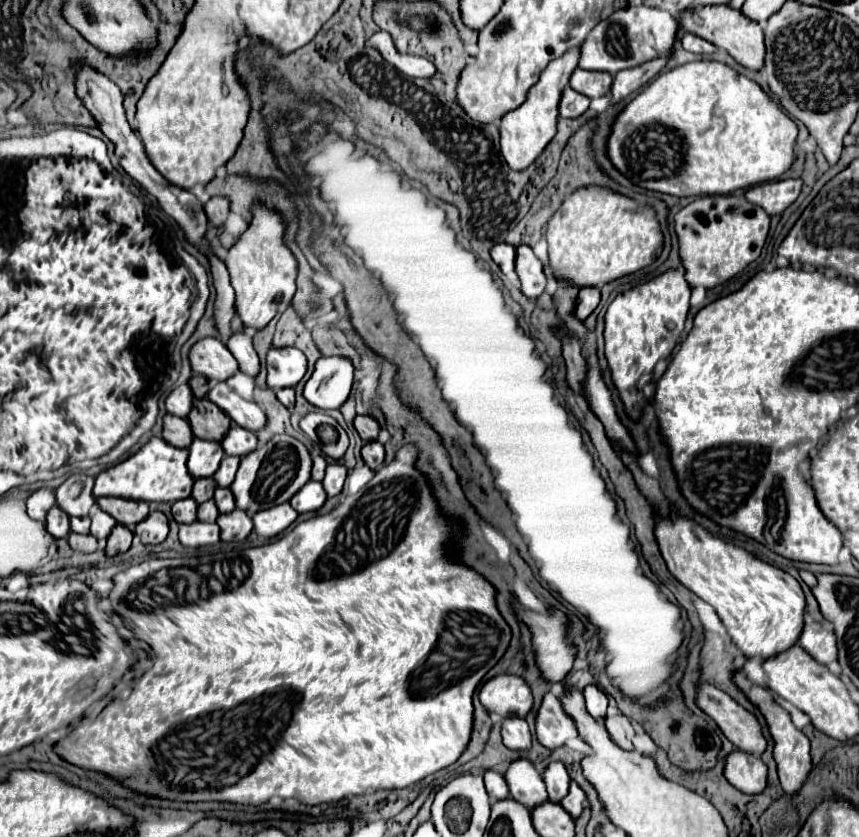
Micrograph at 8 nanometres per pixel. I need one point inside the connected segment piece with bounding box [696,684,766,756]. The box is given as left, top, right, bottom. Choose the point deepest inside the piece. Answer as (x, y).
(740, 727)

